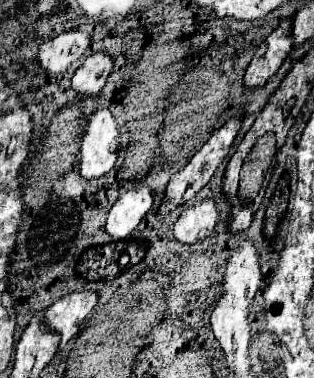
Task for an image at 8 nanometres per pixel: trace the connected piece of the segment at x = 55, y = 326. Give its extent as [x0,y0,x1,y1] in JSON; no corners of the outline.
[42,292,98,348]

